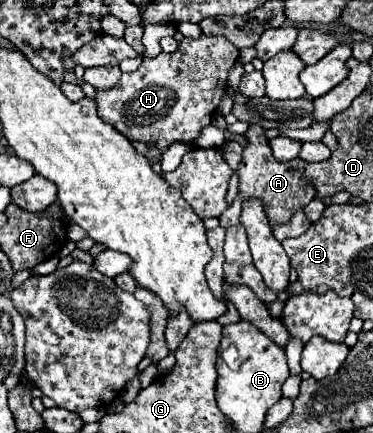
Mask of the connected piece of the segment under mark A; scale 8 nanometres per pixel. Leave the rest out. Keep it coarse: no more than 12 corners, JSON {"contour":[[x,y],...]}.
{"contour":[[261,125],[237,169],[243,201],[261,199],[271,227],[315,197],[299,157],[277,163]]}

